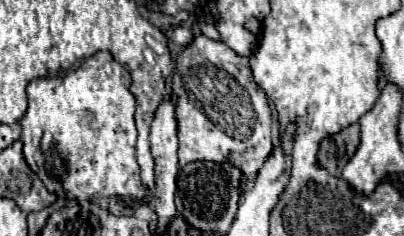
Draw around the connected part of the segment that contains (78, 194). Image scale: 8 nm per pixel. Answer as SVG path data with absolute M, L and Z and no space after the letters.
M96 52L76 72L64 78L36 78L28 84L28 110L20 120L24 158L46 190L58 198L88 200L106 208L114 216L134 216L146 194L136 162L136 98L130 92L130 72L114 60L110 52Z

